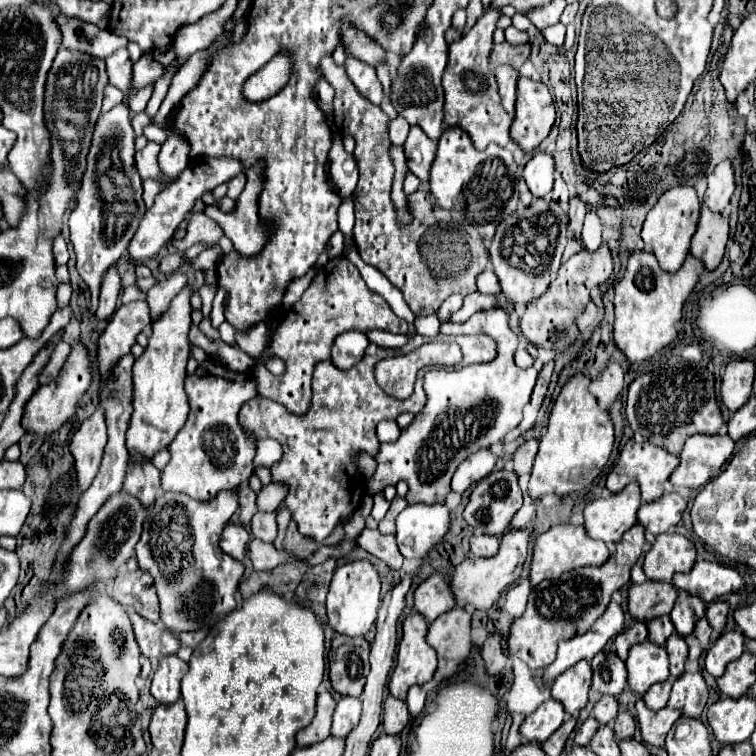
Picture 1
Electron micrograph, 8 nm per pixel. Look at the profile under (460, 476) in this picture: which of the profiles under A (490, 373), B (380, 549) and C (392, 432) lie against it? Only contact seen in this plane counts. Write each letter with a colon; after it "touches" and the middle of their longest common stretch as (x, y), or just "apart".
A: touches (462, 461)
B: apart
C: apart

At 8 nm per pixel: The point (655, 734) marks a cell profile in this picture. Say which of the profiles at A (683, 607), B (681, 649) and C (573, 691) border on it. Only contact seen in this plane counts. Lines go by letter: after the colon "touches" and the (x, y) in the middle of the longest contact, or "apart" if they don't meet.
A: apart
B: apart
C: apart

